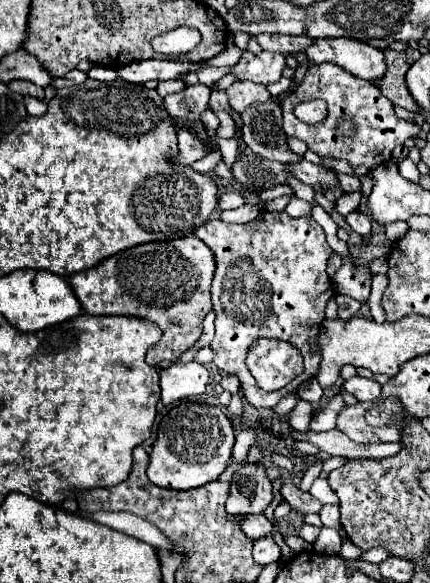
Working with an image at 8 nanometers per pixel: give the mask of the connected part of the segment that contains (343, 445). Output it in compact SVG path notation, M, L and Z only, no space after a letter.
M331 429L327 433L313 433L307 431L305 435L293 431L293 437L297 441L305 439L313 445L317 445L321 451L329 453L329 455L337 455L337 457L347 457L347 459L355 459L355 457L391 457L395 453L401 451L401 443L375 443L375 445L361 445L351 441L345 433L341 433L339 429Z

